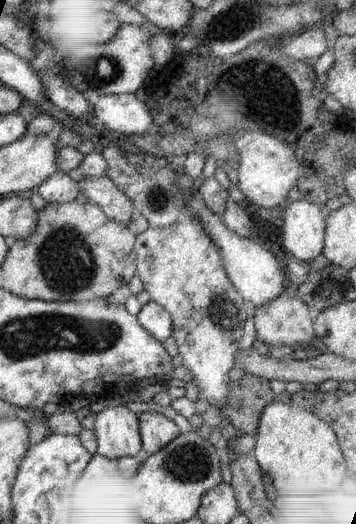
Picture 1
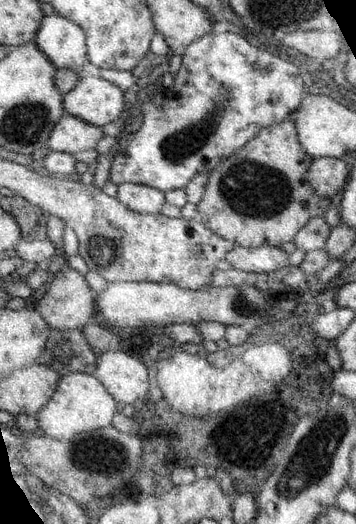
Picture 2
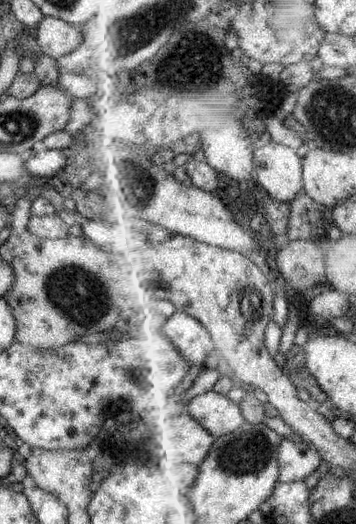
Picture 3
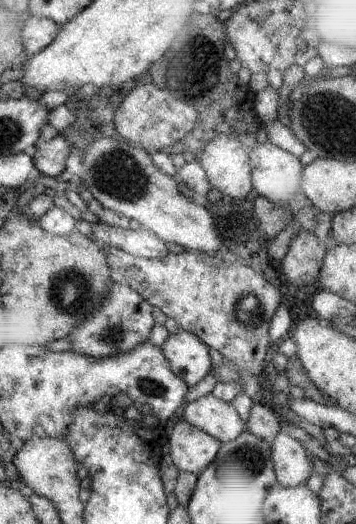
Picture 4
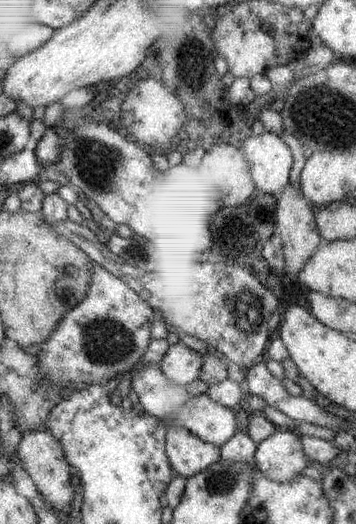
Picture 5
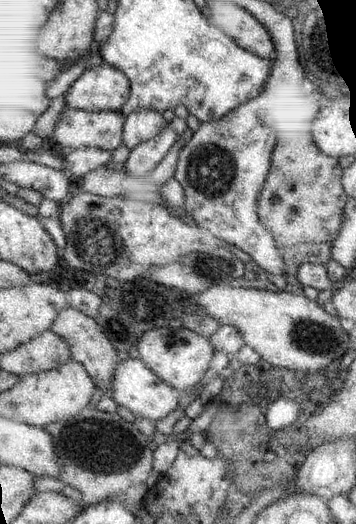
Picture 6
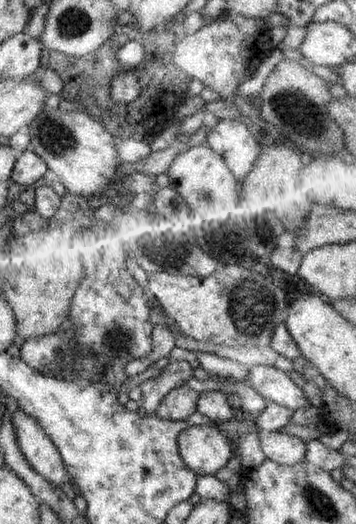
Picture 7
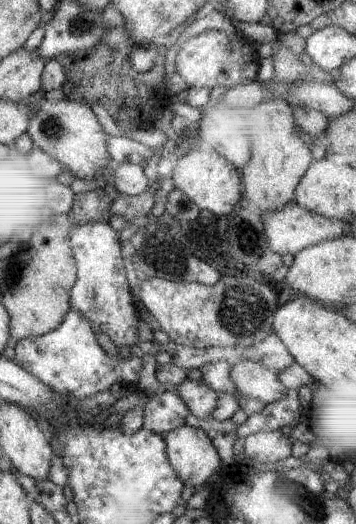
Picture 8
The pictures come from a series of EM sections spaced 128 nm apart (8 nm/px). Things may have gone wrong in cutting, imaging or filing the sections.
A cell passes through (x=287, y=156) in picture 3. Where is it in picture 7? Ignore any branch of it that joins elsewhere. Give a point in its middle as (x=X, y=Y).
(x=233, y=140)

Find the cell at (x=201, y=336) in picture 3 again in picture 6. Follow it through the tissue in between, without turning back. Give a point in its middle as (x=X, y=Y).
(x=141, y=159)

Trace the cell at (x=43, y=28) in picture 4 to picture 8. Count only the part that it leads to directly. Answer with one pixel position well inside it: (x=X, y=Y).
(x=17, y=77)

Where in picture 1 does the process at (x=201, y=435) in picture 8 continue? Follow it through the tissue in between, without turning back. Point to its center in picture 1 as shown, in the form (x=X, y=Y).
(x=117, y=428)

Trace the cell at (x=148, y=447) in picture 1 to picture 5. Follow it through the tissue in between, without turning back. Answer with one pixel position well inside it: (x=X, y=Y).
(x=214, y=425)

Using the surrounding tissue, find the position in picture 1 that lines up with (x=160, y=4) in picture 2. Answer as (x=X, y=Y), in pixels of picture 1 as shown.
(x=5, y=458)

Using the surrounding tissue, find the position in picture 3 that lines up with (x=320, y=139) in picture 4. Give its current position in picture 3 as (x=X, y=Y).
(x=319, y=132)

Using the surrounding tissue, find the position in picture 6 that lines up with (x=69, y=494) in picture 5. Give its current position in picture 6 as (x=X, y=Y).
(x=204, y=1)

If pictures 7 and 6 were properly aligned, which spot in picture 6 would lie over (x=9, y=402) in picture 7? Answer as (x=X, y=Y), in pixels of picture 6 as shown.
(x=295, y=67)

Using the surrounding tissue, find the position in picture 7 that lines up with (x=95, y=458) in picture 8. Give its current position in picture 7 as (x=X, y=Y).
(x=103, y=456)

